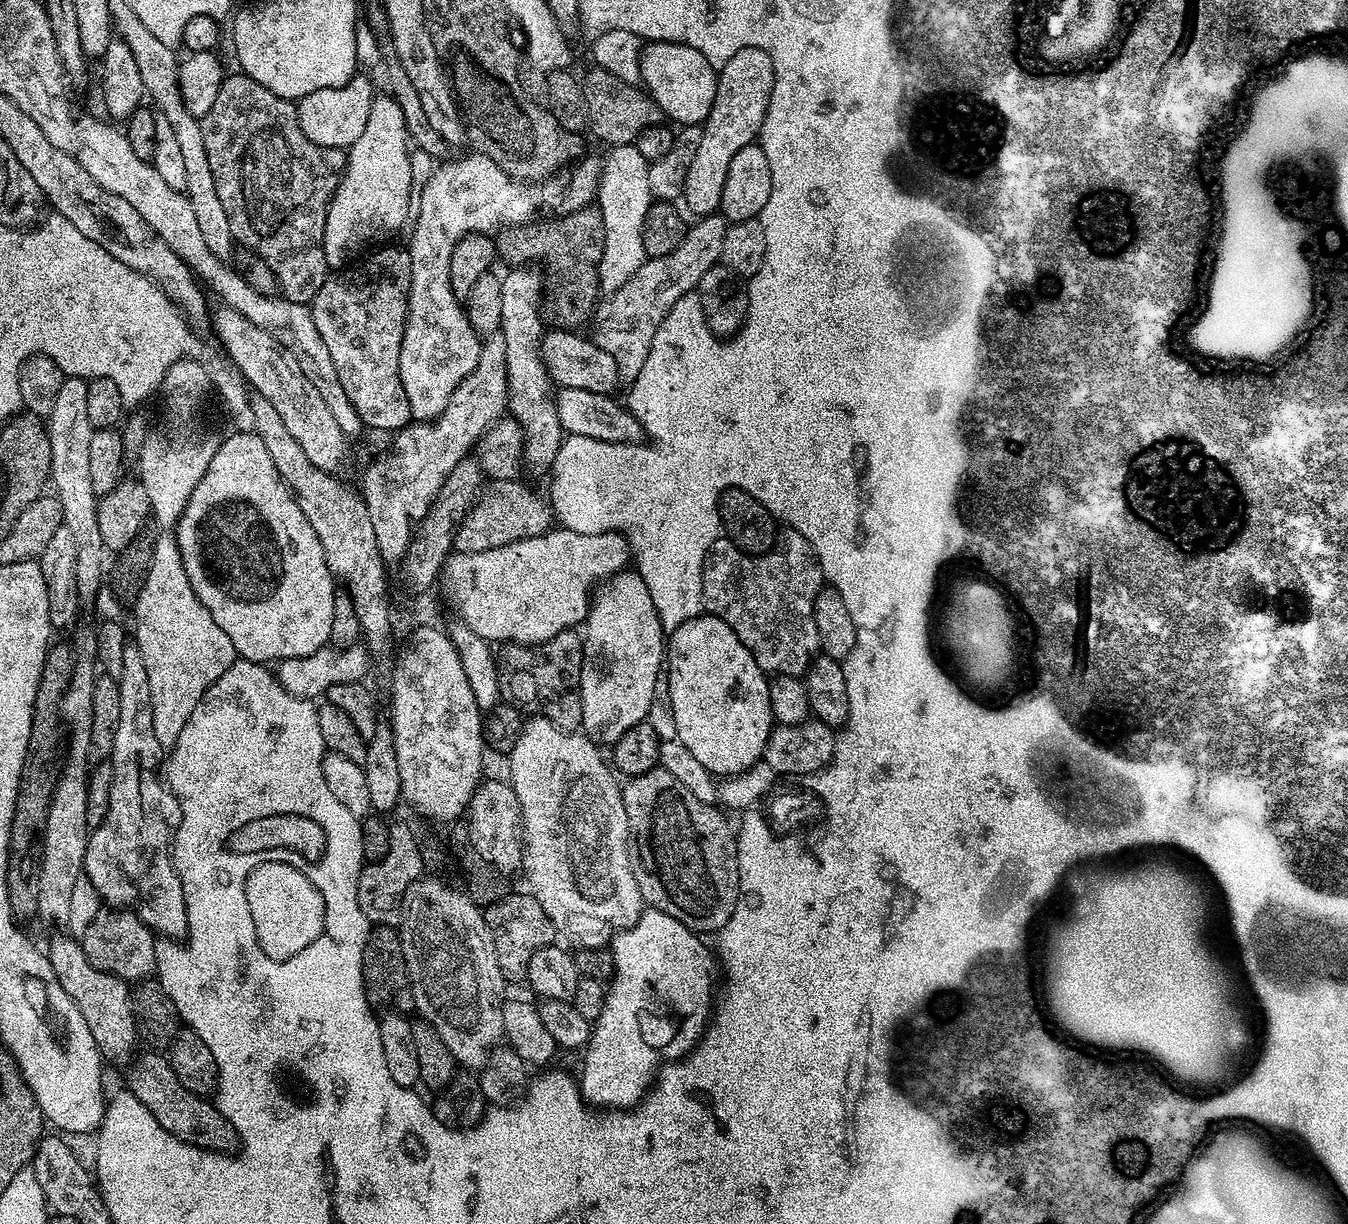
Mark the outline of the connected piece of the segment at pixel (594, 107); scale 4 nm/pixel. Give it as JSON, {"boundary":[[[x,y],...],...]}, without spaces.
{"boundary":[[[597,66],[590,68],[589,72],[582,76],[584,109],[588,115],[590,132],[598,139],[605,140],[605,145],[635,144],[643,128],[649,128],[651,124],[665,123],[664,111],[636,84],[628,84],[608,73],[606,69]]]}

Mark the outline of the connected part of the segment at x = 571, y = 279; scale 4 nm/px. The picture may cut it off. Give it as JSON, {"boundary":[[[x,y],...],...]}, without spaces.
{"boundary":[[[592,206],[552,219],[556,220],[549,224],[513,227],[504,245],[499,245],[498,252],[512,266],[528,266],[536,262],[532,260],[541,260],[552,275],[546,280],[547,287],[548,284],[552,287],[552,309],[549,312],[547,309],[547,323],[560,330],[576,330],[584,319],[585,323],[593,315],[598,303],[598,270],[604,249],[604,227],[599,211]]]}

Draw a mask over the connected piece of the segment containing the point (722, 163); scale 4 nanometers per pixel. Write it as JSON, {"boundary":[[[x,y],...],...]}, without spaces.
{"boundary":[[[761,48],[738,50],[738,54],[730,57],[719,69],[714,106],[702,125],[704,133],[702,142],[698,142],[698,150],[694,150],[694,162],[690,162],[690,170],[686,170],[682,204],[693,212],[693,217],[710,216],[719,209],[730,158],[734,158],[742,146],[753,143],[759,137],[773,90],[774,66],[770,62],[770,54]]]}

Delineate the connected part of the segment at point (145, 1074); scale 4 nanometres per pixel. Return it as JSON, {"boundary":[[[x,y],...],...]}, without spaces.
{"boundary":[[[148,1050],[145,1056],[139,1056],[135,1057],[134,1063],[127,1069],[126,1088],[134,1099],[142,1102],[146,1110],[150,1110],[150,1114],[154,1114],[158,1126],[162,1126],[162,1130],[166,1130],[182,1143],[191,1144],[193,1148],[232,1154],[235,1150],[235,1130],[230,1121],[225,1120],[222,1113],[207,1099],[195,1096],[193,1092],[186,1090],[186,1086],[182,1086],[182,1082],[178,1082],[178,1074],[174,1074],[167,1055]]]}

